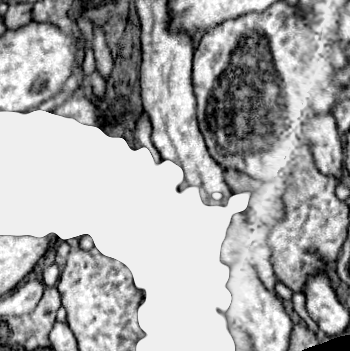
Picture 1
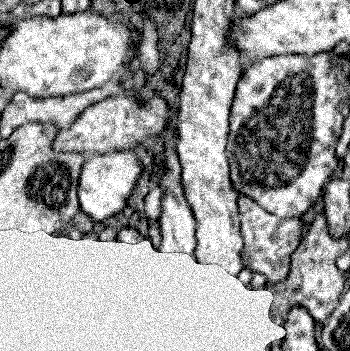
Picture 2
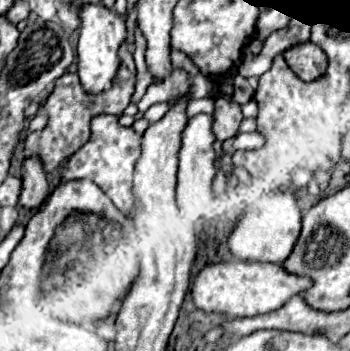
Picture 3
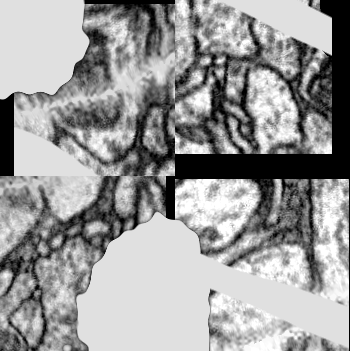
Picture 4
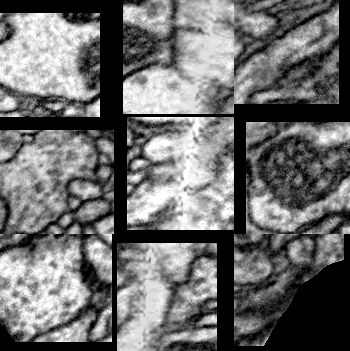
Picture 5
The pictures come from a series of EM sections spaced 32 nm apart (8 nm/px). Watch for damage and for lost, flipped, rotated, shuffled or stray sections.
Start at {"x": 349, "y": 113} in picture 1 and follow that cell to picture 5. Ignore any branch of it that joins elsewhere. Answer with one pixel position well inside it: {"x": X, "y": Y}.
{"x": 299, "y": 251}

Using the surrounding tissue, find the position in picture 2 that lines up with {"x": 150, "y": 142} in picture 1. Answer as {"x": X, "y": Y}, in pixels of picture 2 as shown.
{"x": 175, "y": 155}

